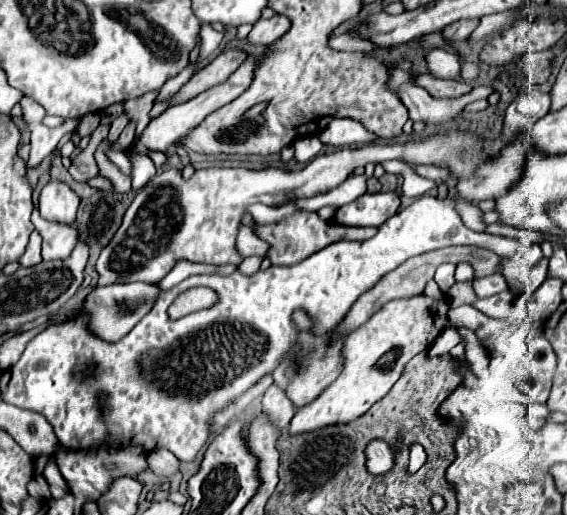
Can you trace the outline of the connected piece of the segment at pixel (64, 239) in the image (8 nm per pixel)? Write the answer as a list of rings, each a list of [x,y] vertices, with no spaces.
[[[33,210],[31,222],[43,238],[43,260],[67,258],[73,252],[73,248],[77,244],[77,238],[79,238],[79,234],[73,226],[45,220],[45,218],[39,216],[37,210]]]

